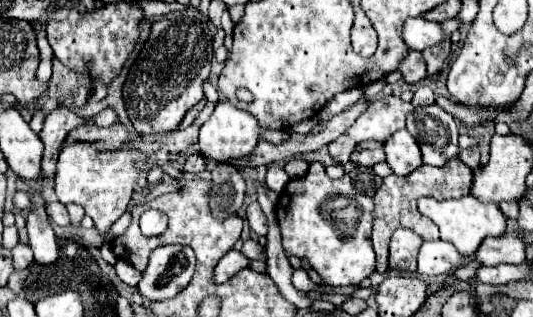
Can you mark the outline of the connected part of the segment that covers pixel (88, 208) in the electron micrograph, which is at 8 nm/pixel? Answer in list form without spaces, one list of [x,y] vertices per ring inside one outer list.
[[[73,143],[59,153],[55,173],[55,193],[63,205],[77,203],[95,221],[95,229],[105,241],[113,241],[111,225],[127,211],[137,175],[149,169],[139,151],[97,151],[89,143]]]

